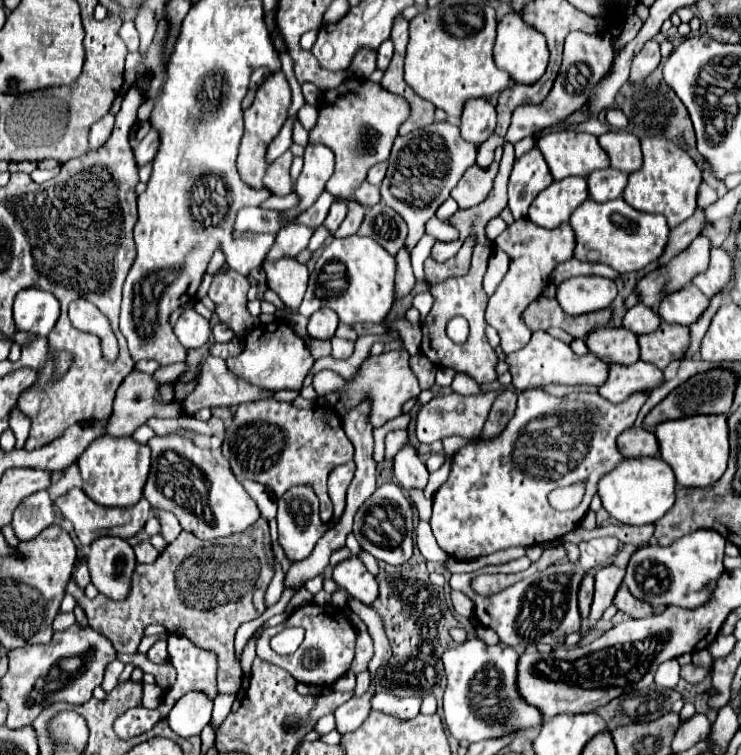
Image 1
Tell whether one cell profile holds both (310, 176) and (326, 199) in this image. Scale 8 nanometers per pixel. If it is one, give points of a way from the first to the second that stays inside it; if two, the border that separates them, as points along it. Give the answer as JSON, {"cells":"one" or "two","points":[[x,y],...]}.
{"cells":"two","points":[[292,222],[301,213],[308,211],[309,207],[312,207],[321,196],[321,193],[326,190]]}

